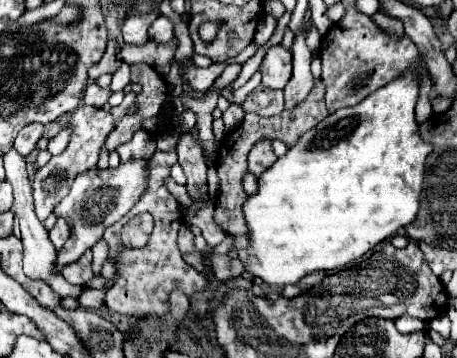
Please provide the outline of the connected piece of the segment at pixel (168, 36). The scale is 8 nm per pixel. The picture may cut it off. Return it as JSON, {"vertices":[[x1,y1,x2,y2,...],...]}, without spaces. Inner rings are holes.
{"vertices":[[159,16,151,26,149,26,149,38,155,44,165,44,169,40,173,40,173,24,169,18]]}

